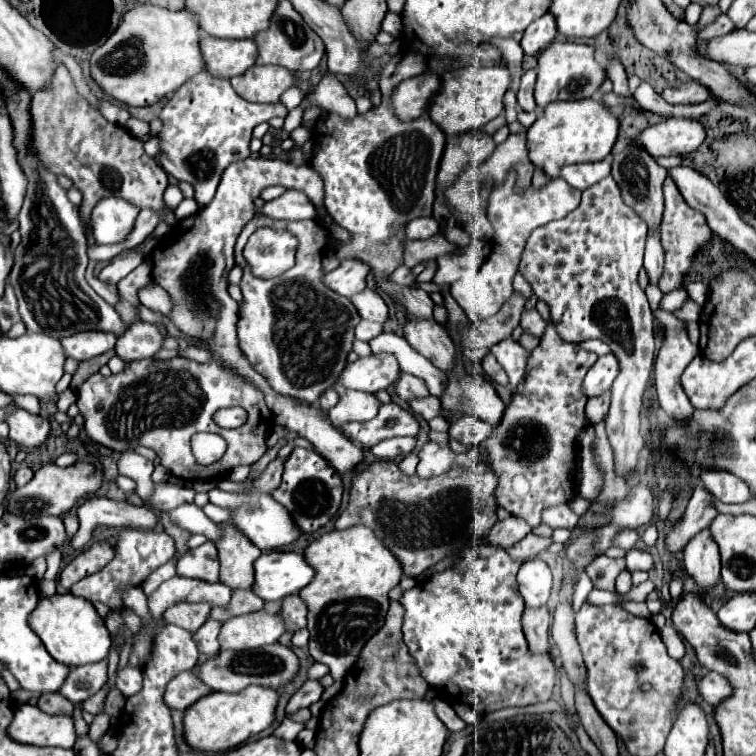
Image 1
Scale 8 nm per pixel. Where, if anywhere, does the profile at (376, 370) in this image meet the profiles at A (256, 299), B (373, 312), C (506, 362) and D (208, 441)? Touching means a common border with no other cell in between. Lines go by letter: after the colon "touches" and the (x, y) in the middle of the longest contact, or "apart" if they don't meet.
A: touches (342, 370)
B: apart
C: apart
D: apart

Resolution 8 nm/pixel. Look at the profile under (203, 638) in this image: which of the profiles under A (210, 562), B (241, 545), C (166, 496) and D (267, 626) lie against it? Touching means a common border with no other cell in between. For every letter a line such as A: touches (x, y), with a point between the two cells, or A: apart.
A: apart
B: apart
C: apart
D: touches (218, 635)

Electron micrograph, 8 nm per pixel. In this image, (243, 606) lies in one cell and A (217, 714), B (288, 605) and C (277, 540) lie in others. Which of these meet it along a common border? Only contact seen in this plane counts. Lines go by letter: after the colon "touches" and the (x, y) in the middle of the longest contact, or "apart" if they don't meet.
A: apart
B: apart
C: apart

